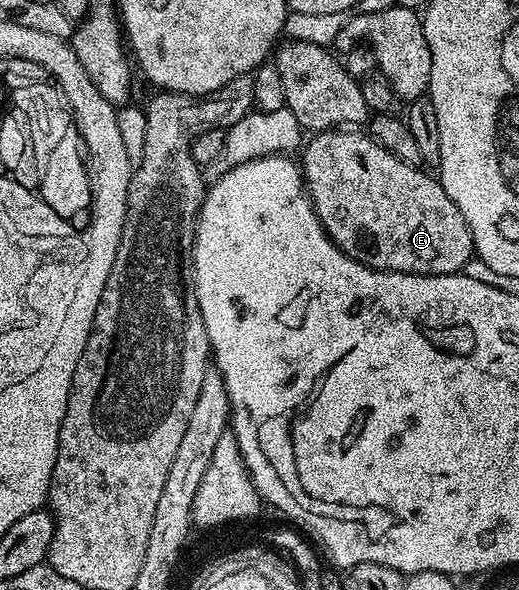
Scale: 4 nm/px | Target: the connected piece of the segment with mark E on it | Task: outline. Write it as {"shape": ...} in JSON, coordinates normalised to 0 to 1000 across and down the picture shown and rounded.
{"shape":[[[682,217],[624,220],[607,225],[599,234],[605,236],[599,241],[595,236],[580,256],[580,261],[584,259],[582,268],[578,266],[582,305],[590,310],[590,325],[597,331],[597,344],[605,347],[605,356],[613,363],[615,373],[620,375],[620,385],[626,386],[628,397],[665,431],[717,453],[719,458],[753,458],[765,464],[879,464],[896,453],[898,442],[913,431],[913,408],[886,353],[879,353],[879,346],[871,346],[863,325],[855,325],[850,307],[838,297],[834,302],[832,297],[819,295],[819,286],[773,275],[763,264],[755,264],[755,258],[740,253],[724,236],[715,234],[711,225],[692,224]]]}

